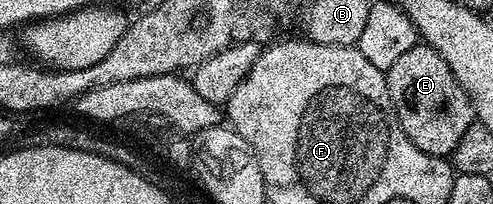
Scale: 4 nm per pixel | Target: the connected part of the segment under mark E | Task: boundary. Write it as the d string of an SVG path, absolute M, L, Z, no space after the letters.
M417 44L405 52L386 71L388 91L392 107L396 109L396 120L406 132L408 139L422 152L436 158L451 156L458 148L459 141L466 136L476 113L467 92L458 84L450 64L434 52L434 48Z

